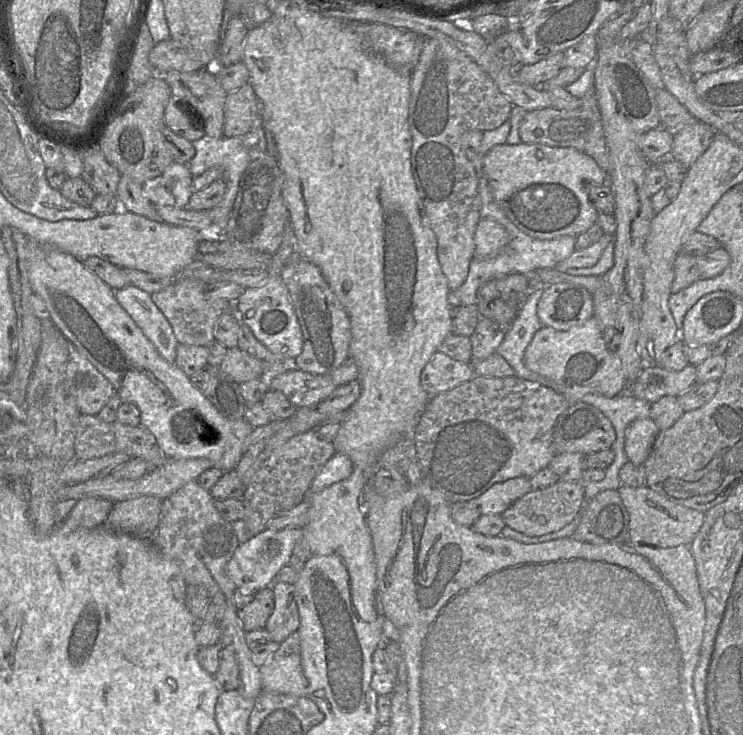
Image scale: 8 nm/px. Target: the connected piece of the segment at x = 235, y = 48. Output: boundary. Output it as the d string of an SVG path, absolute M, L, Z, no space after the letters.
M239 15L231 18L218 50L216 64L219 67L228 67L241 60L247 32Z

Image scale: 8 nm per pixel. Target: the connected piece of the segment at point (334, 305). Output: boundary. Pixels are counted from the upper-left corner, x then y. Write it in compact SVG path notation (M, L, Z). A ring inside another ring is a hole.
M300 255L283 267L281 279L288 289L303 336L303 348L292 361L293 366L311 374L329 375L350 358L349 317L320 269Z

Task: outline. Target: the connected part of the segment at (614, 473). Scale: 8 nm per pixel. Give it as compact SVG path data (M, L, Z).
M628 391L614 397L589 393L582 396L579 401L599 409L610 420L616 433L616 440L610 448L614 451L615 458L605 469L605 477L584 485L585 500L589 500L603 490L619 489L619 471L628 462L625 453L625 430L634 420L650 417L652 403L636 398Z

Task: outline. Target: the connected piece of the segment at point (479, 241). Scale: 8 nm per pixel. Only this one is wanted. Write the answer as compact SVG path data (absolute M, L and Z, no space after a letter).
M480 218L474 233L474 254L477 259L496 256L508 241L508 234L503 226L491 219Z

